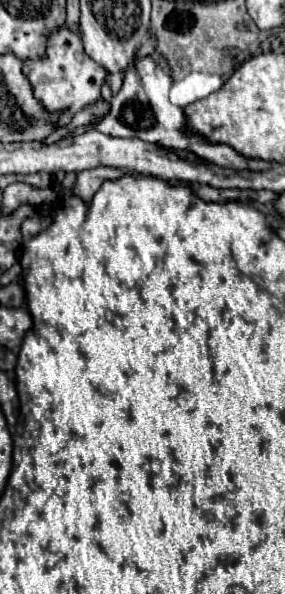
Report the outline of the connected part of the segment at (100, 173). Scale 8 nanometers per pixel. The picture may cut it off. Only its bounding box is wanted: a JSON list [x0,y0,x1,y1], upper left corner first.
[73,166,127,204]

